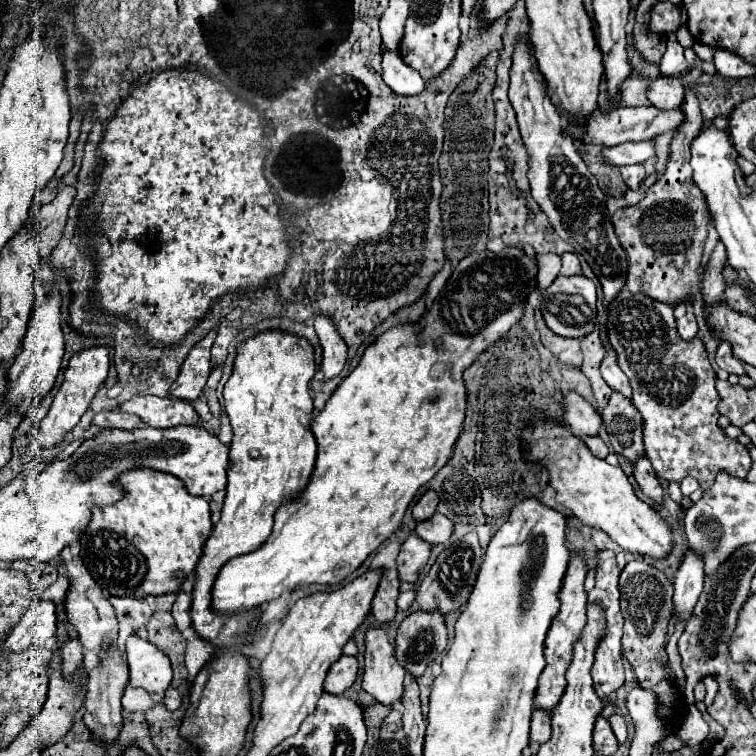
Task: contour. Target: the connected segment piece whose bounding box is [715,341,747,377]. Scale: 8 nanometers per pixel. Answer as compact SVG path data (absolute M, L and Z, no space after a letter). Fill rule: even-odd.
M725 341L719 345L717 355L715 355L715 361L717 361L717 365L719 365L721 369L725 369L727 373L735 373L737 377L747 375L747 371L745 371L745 367L743 367L743 363L741 363L741 361L737 361L737 359L733 357L733 353L731 353L729 345L725 345Z

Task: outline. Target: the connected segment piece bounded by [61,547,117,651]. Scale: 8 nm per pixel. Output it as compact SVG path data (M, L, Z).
M69 547L61 551L61 565L67 569L67 579L69 579L69 589L65 595L65 617L71 625L77 625L83 647L99 651L101 645L115 643L117 641L117 617L109 601L101 595L101 587L97 585L97 581L89 575L87 567L79 559L73 557Z

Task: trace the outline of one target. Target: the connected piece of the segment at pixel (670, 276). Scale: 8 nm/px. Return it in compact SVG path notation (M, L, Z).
M687 87L681 111L685 121L677 127L677 133L671 141L667 171L655 181L653 187L649 187L637 205L625 207L611 217L615 235L629 257L627 289L631 293L645 293L651 299L667 303L693 297L699 281L697 269L701 263L709 223L705 199L701 197L697 185L693 185L689 169L689 141L693 141L693 133L697 133L697 129L703 125L699 99L693 87Z

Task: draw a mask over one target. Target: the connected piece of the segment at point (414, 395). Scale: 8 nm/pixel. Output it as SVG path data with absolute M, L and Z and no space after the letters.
M507 247L505 249L505 255L501 255L501 261L499 261L499 255L491 253L491 251L485 251L485 253L479 253L479 255L469 255L465 257L455 269L453 269L453 275L449 277L445 289L441 291L441 295L435 299L433 307L429 313L425 313L425 327L419 327L419 325L399 325L399 327L393 327L389 329L387 333L383 333L373 345L369 345L359 361L359 365L355 367L355 371L343 379L343 383L337 387L337 391L331 395L331 399L325 403L323 411L317 413L317 417L311 421L311 431L315 435L315 441L317 441L317 459L315 459L315 467L313 467L313 473L311 473L311 479L307 483L307 487L303 489L303 493L295 495L295 497L289 497L283 501L283 505L277 509L275 513L275 525L273 525L273 533L269 535L269 539L255 551L247 553L247 555L239 555L239 557L233 557L229 559L215 583L213 583L213 599L211 599L211 607L215 613L223 613L223 615L233 615L233 613L241 613L243 609L255 609L255 607L263 607L265 603L271 603L273 599L281 597L281 593L285 591L297 591L301 587L307 587L311 583L321 583L321 585L335 585L335 583L341 583L345 577L349 577L385 539L389 539L401 525L401 519L411 503L411 499L415 497L417 489L427 483L449 459L449 453L453 451L453 445L459 437L459 429L461 429L461 423L465 421L465 401L467 401L467 395L465 395L465 385L463 385L463 371L477 359L479 353L483 353L491 343L495 343L497 339L501 339L509 329L511 325L515 325L521 315L523 315L523 307L525 307L525 301L527 301L527 295L529 291L537 287L537 265L535 265L535 257L525 257L525 251L523 249L517 249L517 247Z

